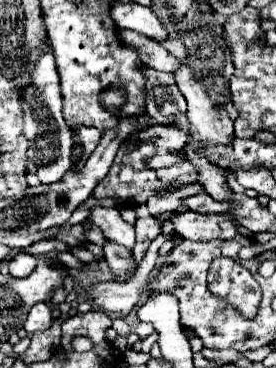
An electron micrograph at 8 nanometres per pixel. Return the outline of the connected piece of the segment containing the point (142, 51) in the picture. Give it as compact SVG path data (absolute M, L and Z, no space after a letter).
M119 29L119 39L123 41L123 45L131 45L139 49L139 57L143 57L143 65L149 65L157 71L171 71L171 73L179 69L179 61L175 61L175 57L161 43L157 45L157 41L127 29Z

